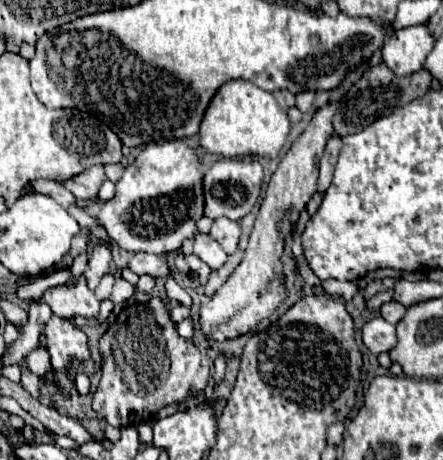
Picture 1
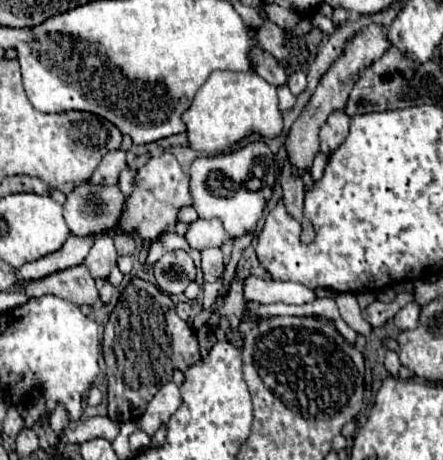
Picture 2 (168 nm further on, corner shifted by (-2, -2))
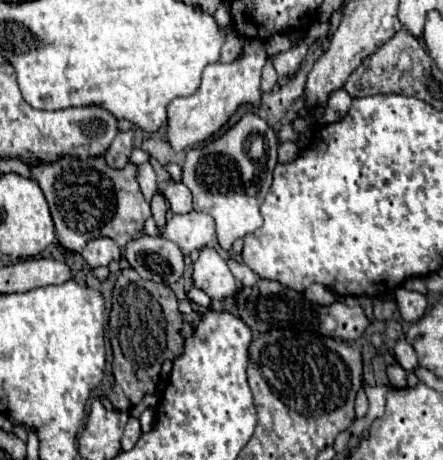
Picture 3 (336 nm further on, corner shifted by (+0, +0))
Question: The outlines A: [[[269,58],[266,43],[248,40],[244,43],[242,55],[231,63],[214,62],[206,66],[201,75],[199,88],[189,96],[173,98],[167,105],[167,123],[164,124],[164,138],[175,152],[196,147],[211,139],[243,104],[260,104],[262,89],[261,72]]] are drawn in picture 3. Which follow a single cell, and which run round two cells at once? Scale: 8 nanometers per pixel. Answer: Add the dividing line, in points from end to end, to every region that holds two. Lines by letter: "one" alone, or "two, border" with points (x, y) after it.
A: one

